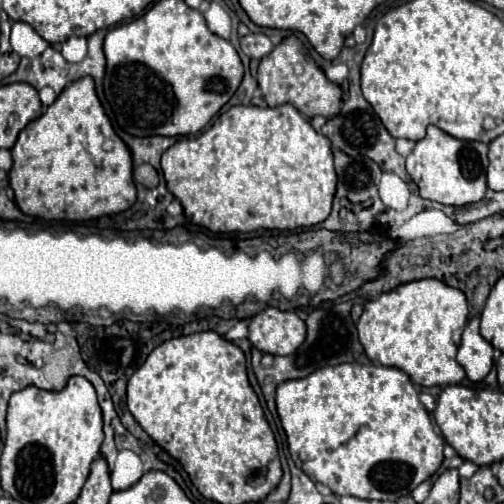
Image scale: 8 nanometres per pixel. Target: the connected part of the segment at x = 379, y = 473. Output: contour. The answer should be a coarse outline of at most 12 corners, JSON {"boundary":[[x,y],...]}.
{"boundary":[[400,368],[282,382],[294,464],[336,496],[398,500],[444,440]]}

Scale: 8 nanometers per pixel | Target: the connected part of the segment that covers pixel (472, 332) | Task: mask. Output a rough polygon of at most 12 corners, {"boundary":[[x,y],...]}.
{"boundary":[[478,316],[462,334],[458,364],[470,382],[492,368],[492,344],[480,336]]}

